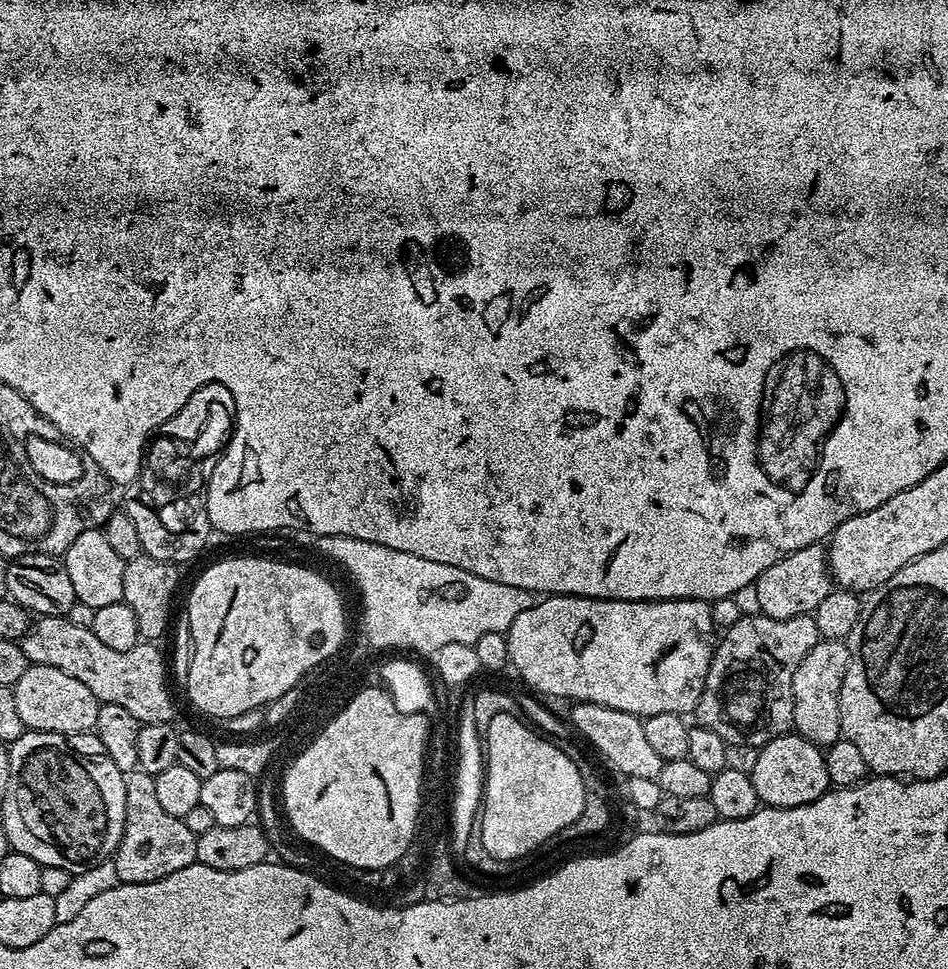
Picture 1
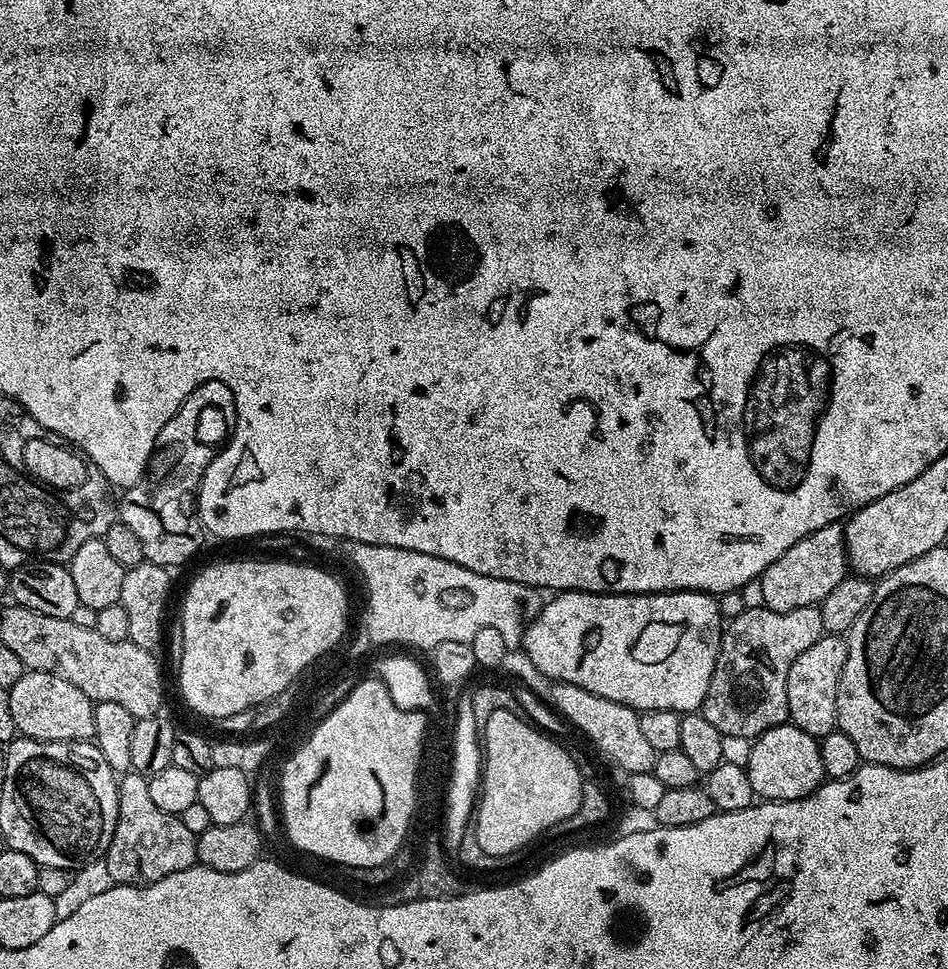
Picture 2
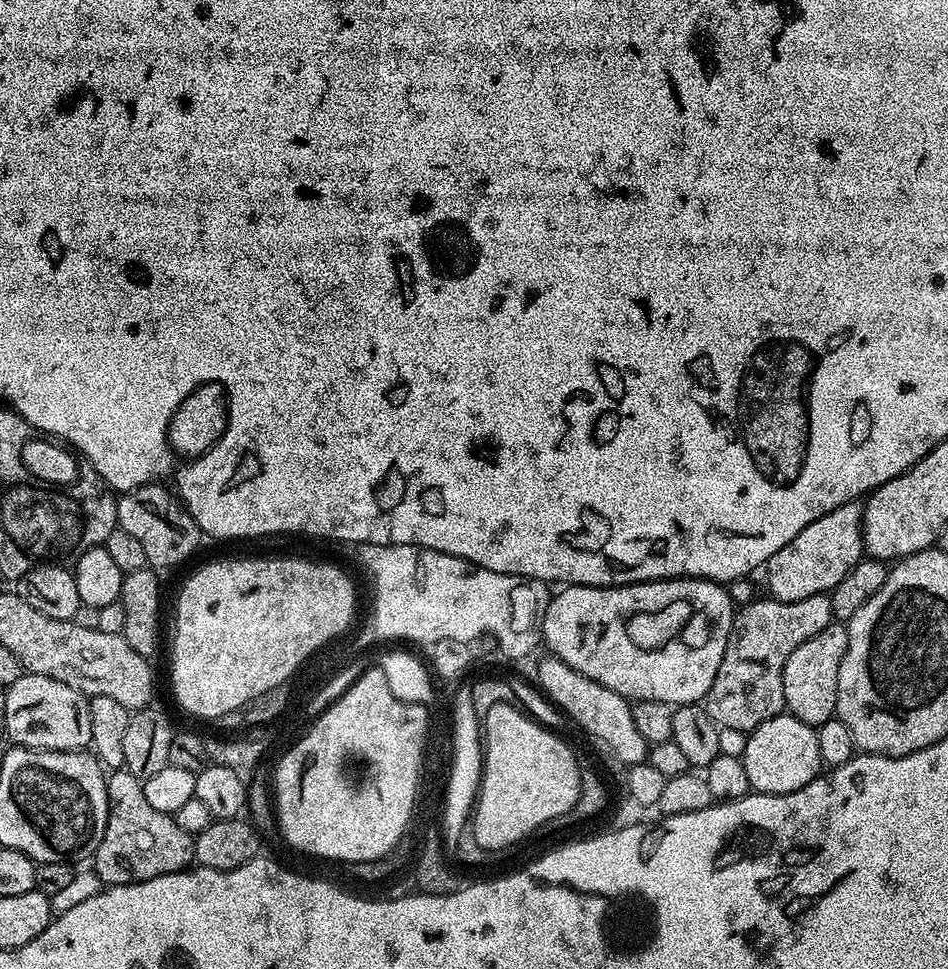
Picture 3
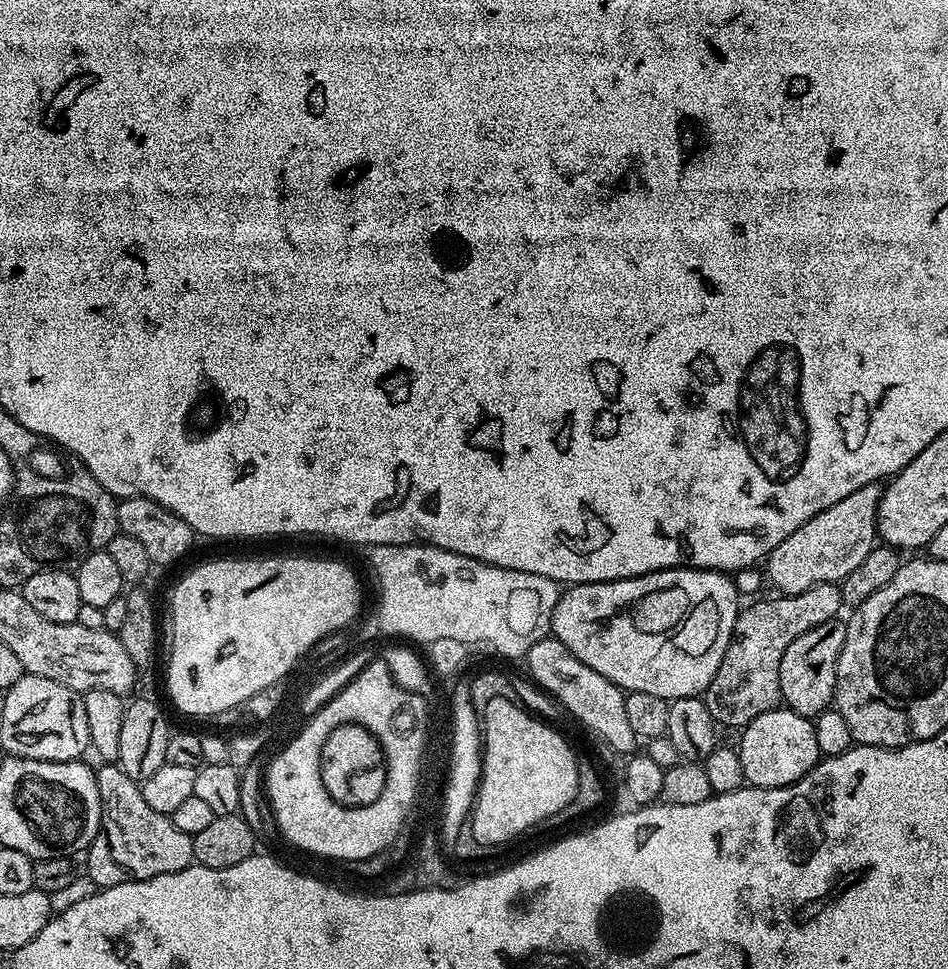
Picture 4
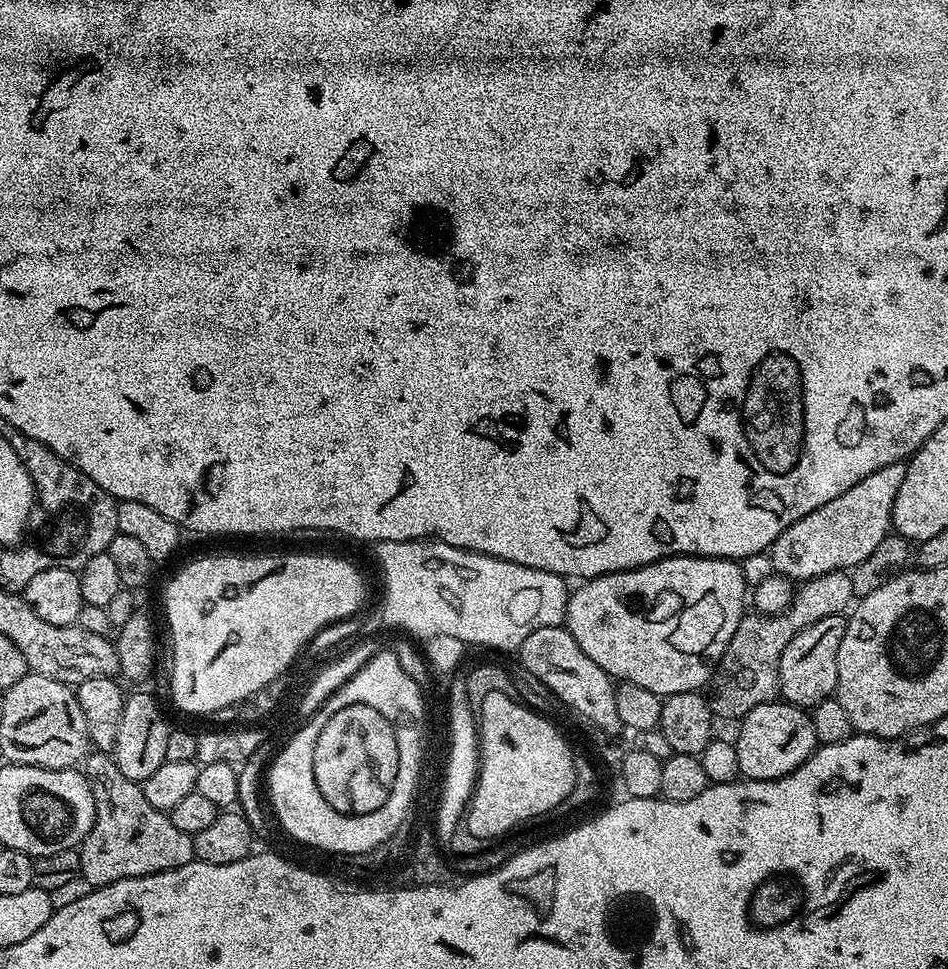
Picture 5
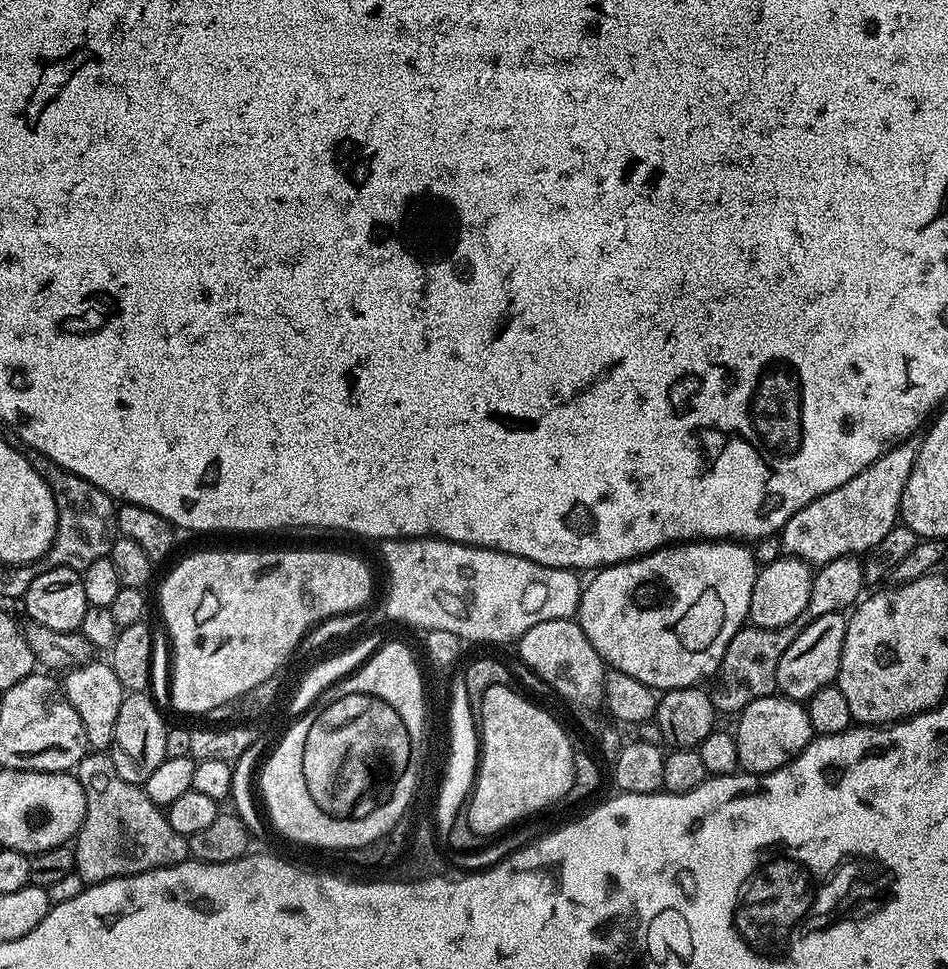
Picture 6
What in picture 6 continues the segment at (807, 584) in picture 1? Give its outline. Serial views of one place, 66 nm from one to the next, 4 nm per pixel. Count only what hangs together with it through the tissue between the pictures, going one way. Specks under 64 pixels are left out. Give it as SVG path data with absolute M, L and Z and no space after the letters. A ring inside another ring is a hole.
M909 438L893 444L862 474L854 474L850 482L842 482L838 490L814 498L798 514L786 522L779 533L780 547L789 557L803 560L809 566L834 562L834 558L866 554L882 537L897 527L902 502L902 490L906 490L906 478L914 470L918 458L919 443Z

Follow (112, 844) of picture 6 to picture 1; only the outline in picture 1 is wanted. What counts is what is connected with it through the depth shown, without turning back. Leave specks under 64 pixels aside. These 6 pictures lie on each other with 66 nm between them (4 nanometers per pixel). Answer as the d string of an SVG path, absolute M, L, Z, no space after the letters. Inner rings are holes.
M142 771L127 773L126 776L126 818L124 819L124 833L120 844L116 848L115 861L118 878L121 884L149 884L158 882L178 870L186 870L186 866L196 863L196 838L186 826L184 820L174 818L158 803L154 795L155 776Z

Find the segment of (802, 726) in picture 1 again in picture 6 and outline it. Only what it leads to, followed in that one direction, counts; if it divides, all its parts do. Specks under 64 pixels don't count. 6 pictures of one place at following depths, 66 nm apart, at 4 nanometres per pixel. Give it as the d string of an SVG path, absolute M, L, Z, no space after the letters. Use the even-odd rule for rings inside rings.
M843 612L822 614L822 618L814 618L810 623L803 625L794 642L790 642L790 646L786 646L786 650L780 656L776 671L779 695L787 696L790 700L807 702L818 690L833 683L840 669L847 629L848 616Z

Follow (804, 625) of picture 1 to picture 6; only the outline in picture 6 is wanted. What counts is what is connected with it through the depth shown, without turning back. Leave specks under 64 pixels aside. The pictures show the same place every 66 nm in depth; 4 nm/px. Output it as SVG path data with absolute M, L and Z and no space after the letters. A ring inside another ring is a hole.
M856 556L834 558L834 562L821 564L815 569L809 601L806 602L805 610L799 619L778 629L741 626L734 634L734 638L730 638L726 654L714 677L716 685L710 688L717 713L738 714L743 708L750 706L750 702L773 695L777 691L776 671L780 656L786 650L786 646L794 642L802 625L810 623L814 618L822 618L822 614L847 613L861 599L860 591L863 588L866 588L863 563Z

